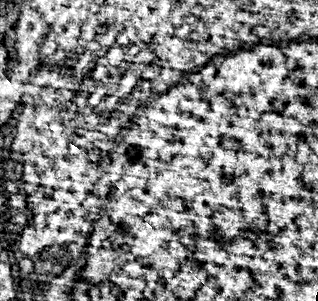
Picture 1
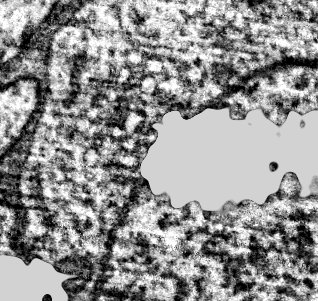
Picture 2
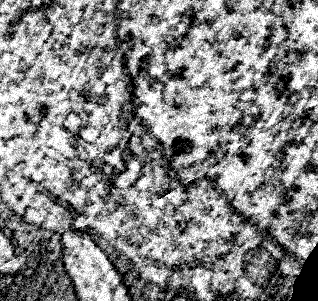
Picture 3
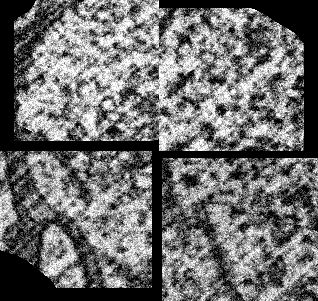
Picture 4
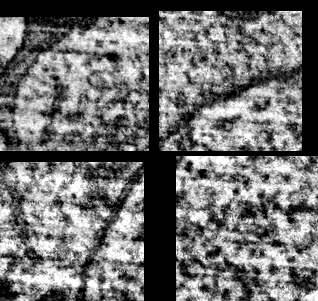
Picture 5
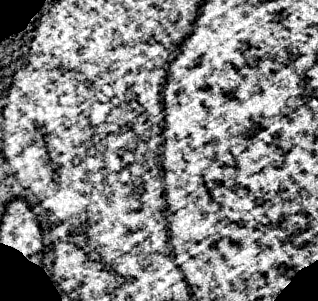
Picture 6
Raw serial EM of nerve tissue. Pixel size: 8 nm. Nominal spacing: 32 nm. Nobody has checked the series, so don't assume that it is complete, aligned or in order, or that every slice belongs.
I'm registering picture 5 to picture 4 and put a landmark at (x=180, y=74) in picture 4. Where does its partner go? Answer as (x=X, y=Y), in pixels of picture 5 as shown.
(x=230, y=129)

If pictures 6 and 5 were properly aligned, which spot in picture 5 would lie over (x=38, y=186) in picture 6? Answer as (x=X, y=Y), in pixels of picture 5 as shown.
(x=23, y=136)

